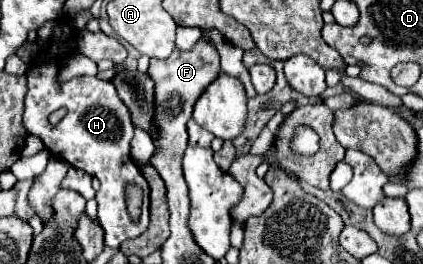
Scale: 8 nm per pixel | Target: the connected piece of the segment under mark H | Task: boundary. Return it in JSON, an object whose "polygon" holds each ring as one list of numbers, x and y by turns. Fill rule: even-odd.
{"polygon":[[64,18,56,20,54,32,50,36,50,46,38,54,35,63,40,64,33,64,26,74,28,92,24,98,24,128,30,134,38,136,52,156,62,158,70,162,74,168,80,168,86,174,96,176,100,180,100,189,96,192,97,218,104,228,106,246,118,248,124,240,138,238,142,232,146,232,150,222,150,188,140,168,130,158,130,140,134,128,132,128,130,112,124,106,124,102,118,98,114,84,100,80,96,76,80,76,68,82,58,82,60,65,57,64,56,58,60,57,60,64,71,55,69,42,74,38,76,34,72,24],[58,108,68,108,68,112,56,126,52,126,48,116],[126,182,134,182,144,190,142,216,138,224,132,224,126,212,126,198,124,198]]}

